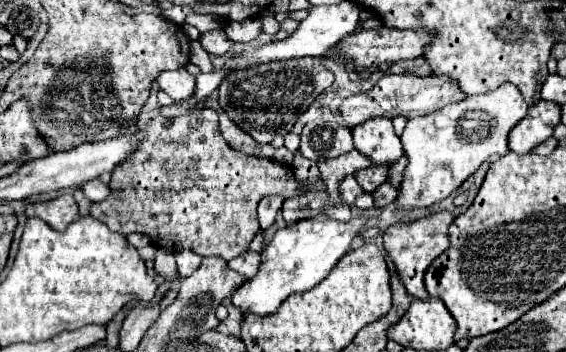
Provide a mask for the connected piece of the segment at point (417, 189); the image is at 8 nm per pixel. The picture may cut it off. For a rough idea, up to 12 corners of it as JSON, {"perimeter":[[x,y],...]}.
{"perimeter":[[515,85],[407,121],[403,211],[449,197],[507,155]]}

